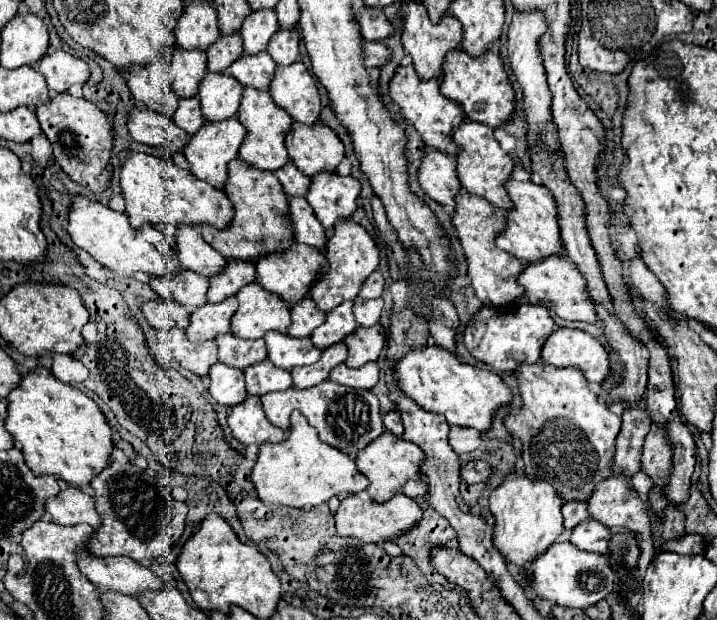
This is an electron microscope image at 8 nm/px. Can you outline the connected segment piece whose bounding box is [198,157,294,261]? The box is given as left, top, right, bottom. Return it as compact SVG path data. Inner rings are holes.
M236 157L228 165L228 179L224 187L234 207L234 217L224 231L202 223L198 229L206 243L210 243L226 259L250 259L256 261L260 255L270 251L284 251L294 243L294 231L288 219L288 195L282 191L280 181L272 171L260 171Z

